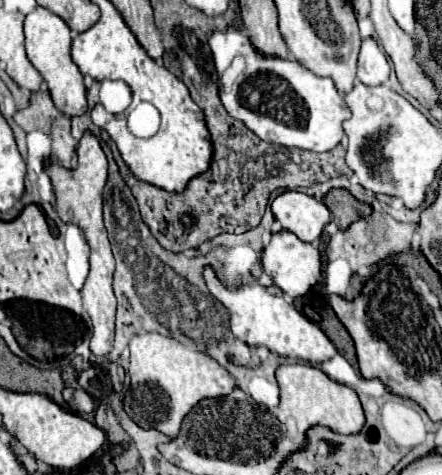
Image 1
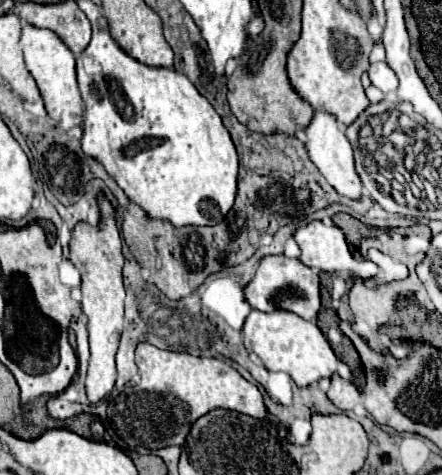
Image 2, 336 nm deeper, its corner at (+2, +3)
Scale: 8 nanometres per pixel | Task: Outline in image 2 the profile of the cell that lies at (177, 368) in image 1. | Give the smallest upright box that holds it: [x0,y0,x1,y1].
[112,343,266,449]

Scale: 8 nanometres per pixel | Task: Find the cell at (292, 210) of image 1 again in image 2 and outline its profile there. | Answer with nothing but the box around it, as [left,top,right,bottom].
[294,221,378,279]

